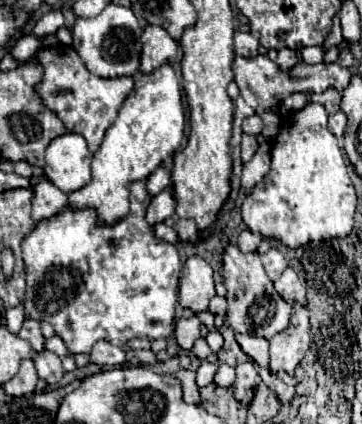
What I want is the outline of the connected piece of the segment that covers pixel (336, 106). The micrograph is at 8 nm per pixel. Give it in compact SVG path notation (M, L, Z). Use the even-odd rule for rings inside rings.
M328 88L322 94L310 94L310 100L322 104L328 114L334 114L340 110L340 94L336 92L335 88Z

